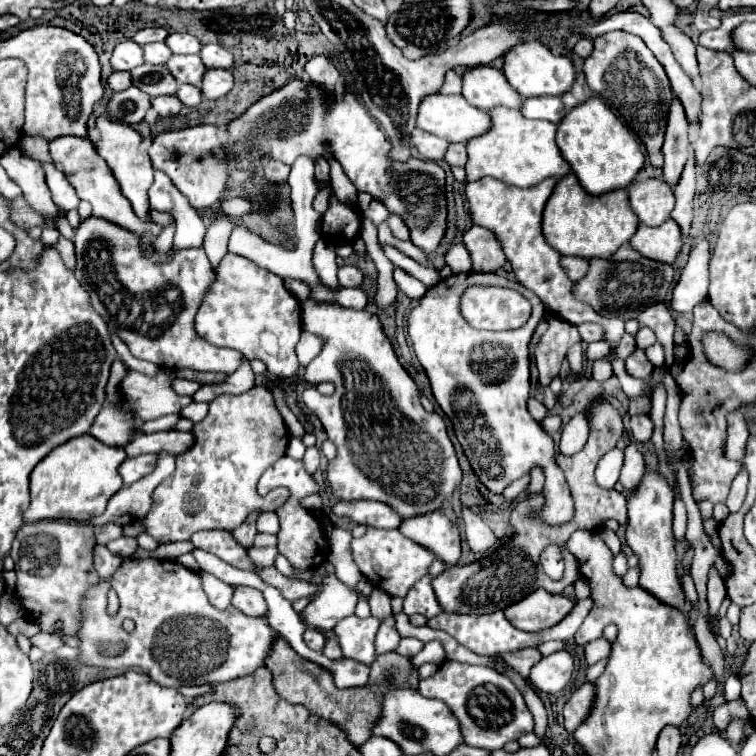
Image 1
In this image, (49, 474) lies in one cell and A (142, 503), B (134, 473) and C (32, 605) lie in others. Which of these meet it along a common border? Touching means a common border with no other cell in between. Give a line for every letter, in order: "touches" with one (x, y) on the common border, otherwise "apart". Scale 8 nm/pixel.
A: touches (106, 505)
B: touches (119, 473)
C: touches (57, 518)

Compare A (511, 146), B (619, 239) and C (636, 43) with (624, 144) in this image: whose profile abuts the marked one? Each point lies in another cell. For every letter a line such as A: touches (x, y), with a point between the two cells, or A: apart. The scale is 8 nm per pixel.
A: touches (560, 150)
B: touches (592, 194)
C: touches (642, 145)

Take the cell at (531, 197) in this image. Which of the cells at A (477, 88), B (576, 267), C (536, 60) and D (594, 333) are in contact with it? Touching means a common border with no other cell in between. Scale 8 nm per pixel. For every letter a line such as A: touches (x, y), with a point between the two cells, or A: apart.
A: apart
B: touches (566, 270)
C: apart
D: touches (596, 323)

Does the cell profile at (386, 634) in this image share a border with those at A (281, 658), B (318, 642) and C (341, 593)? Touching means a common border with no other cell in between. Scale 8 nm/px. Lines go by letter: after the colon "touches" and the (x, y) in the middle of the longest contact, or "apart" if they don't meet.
A: touches (386, 652)
B: apart
C: apart

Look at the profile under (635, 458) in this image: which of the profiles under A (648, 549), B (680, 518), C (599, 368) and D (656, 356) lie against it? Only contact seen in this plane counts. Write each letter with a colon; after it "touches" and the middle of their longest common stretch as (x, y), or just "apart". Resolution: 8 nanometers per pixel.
A: touches (639, 483)
B: apart
C: apart
D: apart

